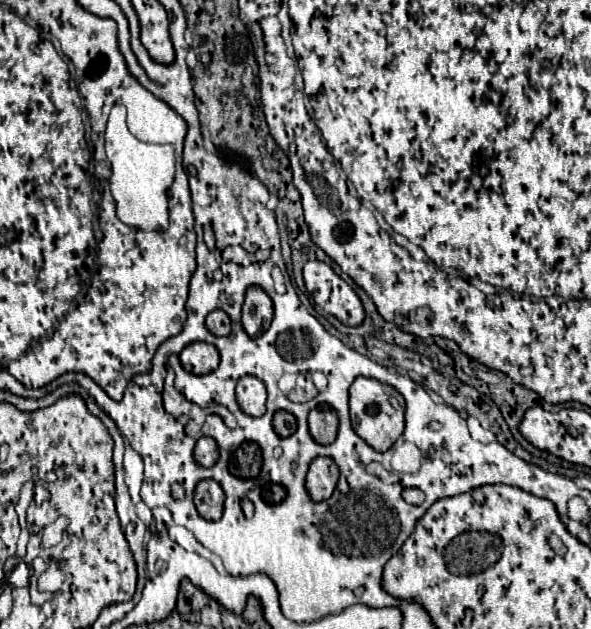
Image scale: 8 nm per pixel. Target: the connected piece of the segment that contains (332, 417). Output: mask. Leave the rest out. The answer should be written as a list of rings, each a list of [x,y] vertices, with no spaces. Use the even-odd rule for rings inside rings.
[[[316,406],[310,410],[308,416],[308,426],[310,434],[318,444],[330,444],[336,440],[338,432],[338,414],[334,408],[326,406]]]

